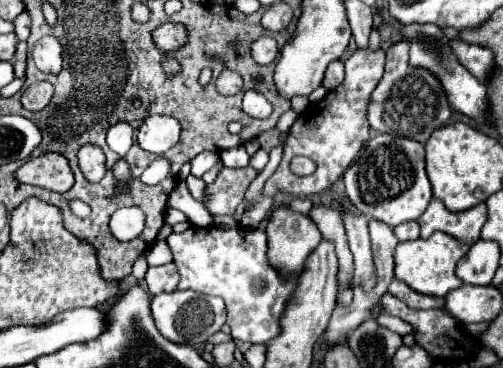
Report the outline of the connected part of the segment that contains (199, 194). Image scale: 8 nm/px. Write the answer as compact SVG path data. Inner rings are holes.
M189 176L187 178L187 188L189 188L189 192L191 192L191 196L197 200L197 202L201 202L203 206L207 206L207 202L205 202L205 188L207 188L207 184L201 180L201 178L195 178L195 176Z

